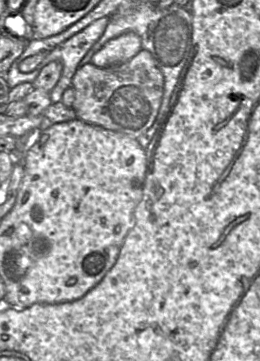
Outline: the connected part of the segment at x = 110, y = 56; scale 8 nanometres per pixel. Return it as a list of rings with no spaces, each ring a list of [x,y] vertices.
[[[126,32],[110,39],[92,58],[91,63],[100,68],[120,65],[142,50],[141,38],[134,32]]]

